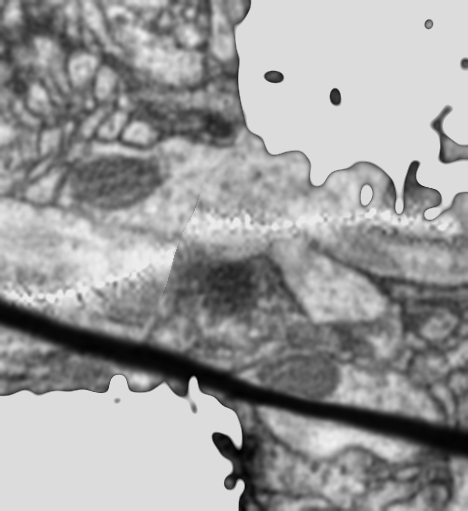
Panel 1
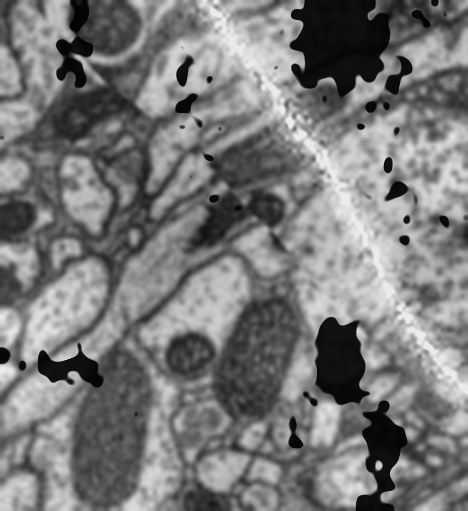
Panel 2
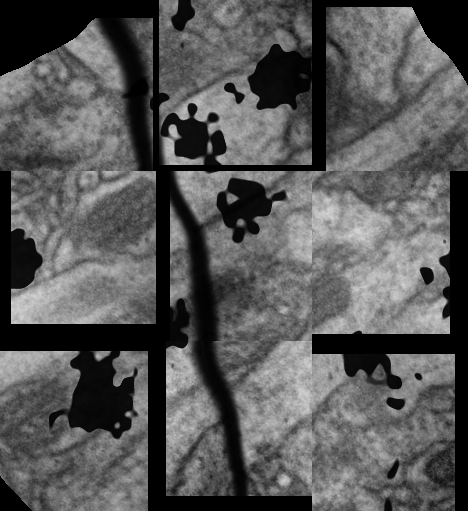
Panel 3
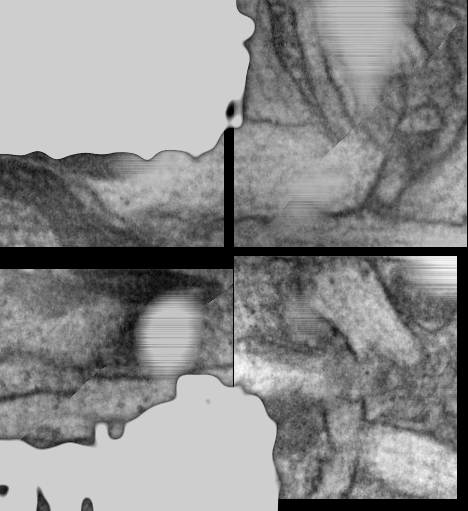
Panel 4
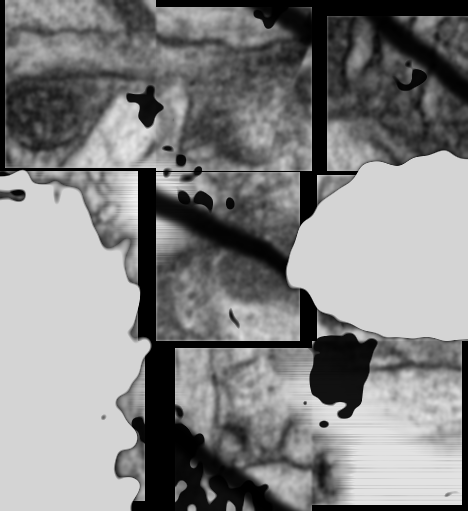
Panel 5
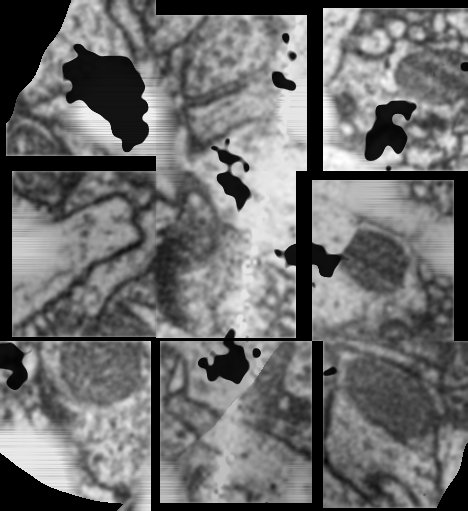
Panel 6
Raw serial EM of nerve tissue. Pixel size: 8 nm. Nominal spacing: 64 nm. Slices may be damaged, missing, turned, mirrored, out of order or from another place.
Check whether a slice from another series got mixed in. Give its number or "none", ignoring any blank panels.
2

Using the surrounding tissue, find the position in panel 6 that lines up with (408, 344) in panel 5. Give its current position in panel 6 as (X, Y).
(334, 446)

